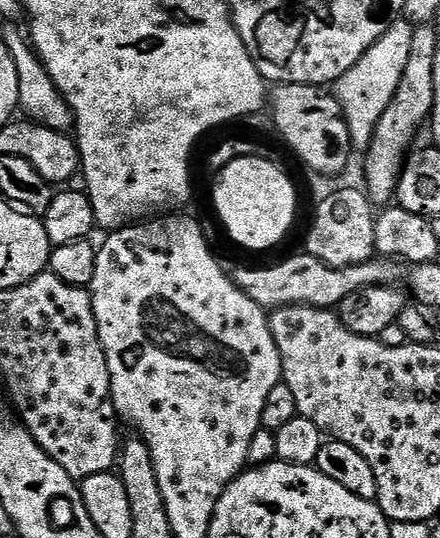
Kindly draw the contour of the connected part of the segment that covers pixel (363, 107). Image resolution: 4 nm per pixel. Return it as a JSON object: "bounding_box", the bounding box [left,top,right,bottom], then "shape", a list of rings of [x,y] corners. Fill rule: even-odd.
{"bounding_box":[336,20,414,148],"shape":[[[395,20],[388,32],[384,32],[384,36],[380,36],[380,40],[376,40],[368,52],[364,52],[362,59],[344,77],[338,79],[336,97],[348,124],[351,143],[355,147],[365,148],[369,145],[377,121],[394,97],[400,76],[404,76],[404,67],[408,65],[413,31],[414,26],[409,21]]]}

